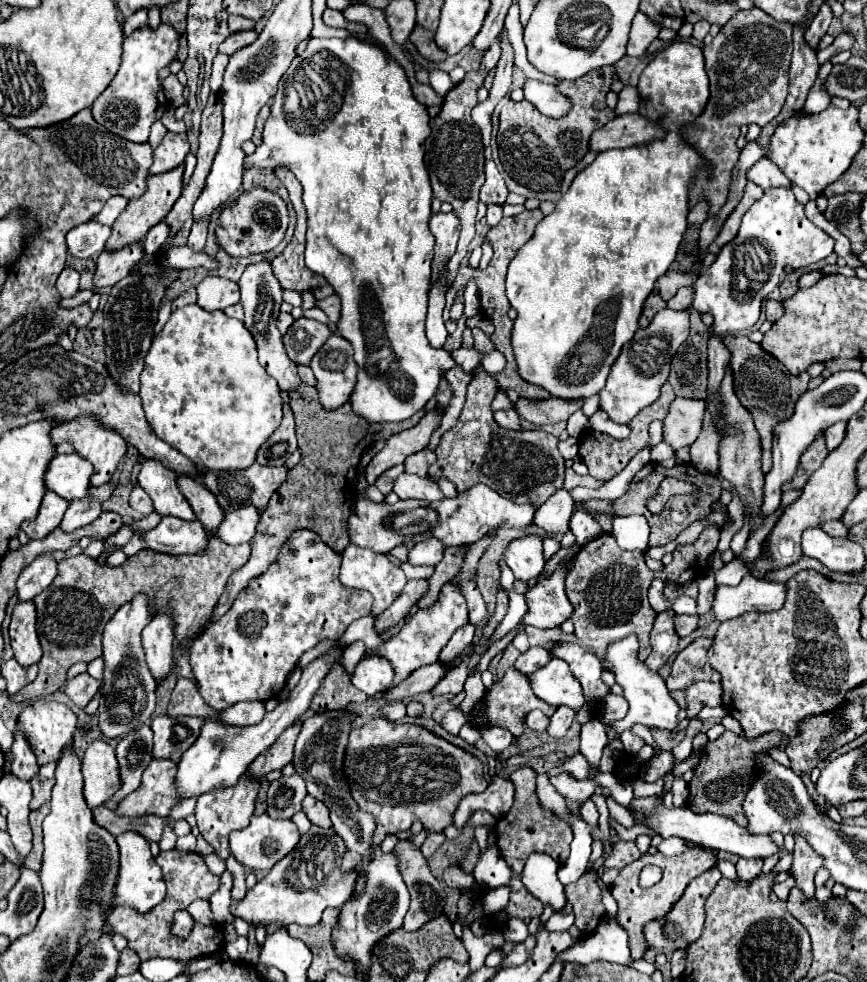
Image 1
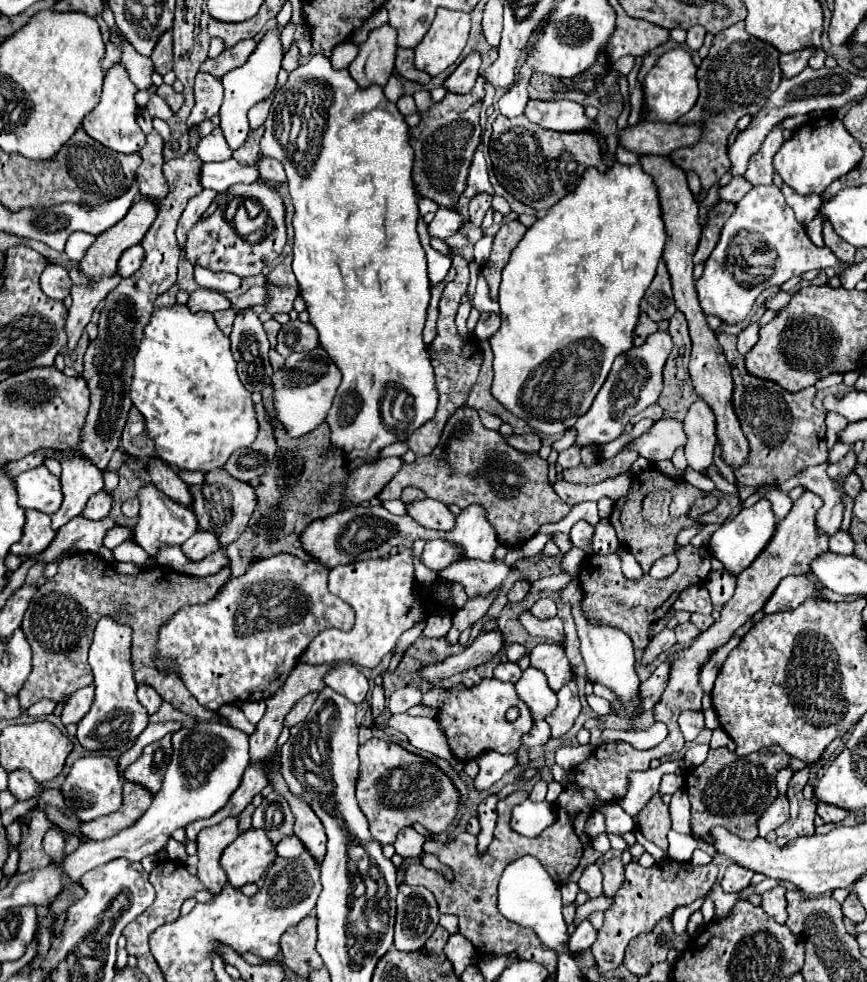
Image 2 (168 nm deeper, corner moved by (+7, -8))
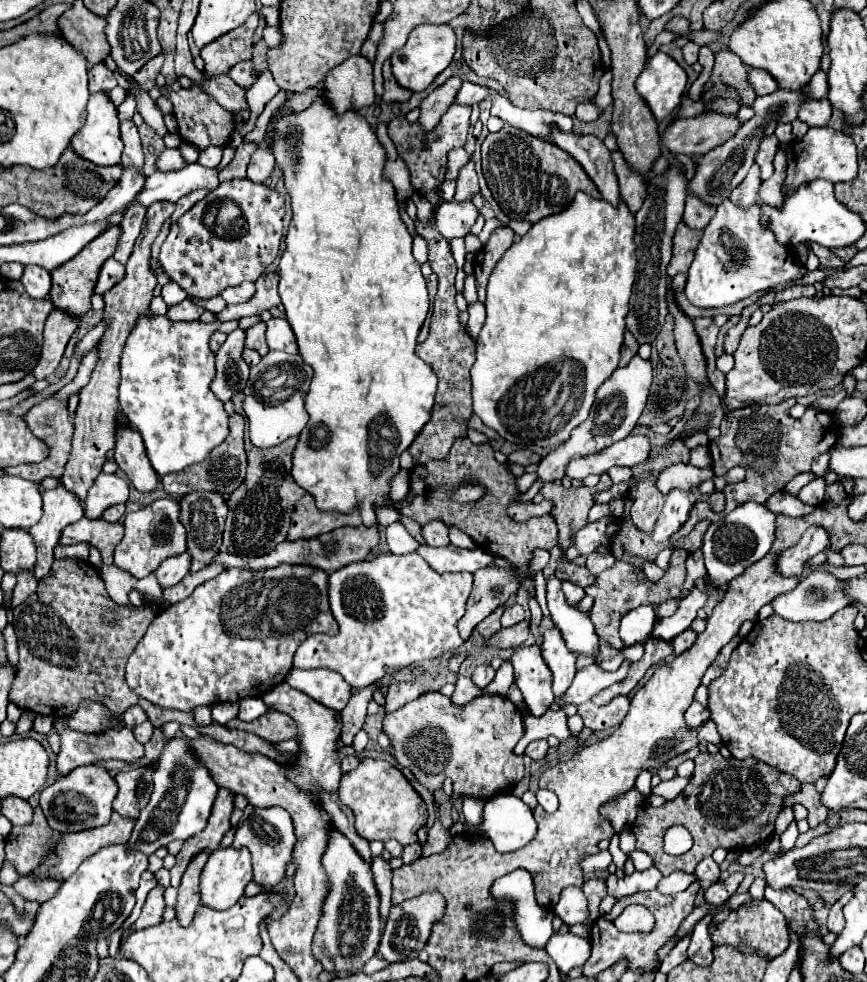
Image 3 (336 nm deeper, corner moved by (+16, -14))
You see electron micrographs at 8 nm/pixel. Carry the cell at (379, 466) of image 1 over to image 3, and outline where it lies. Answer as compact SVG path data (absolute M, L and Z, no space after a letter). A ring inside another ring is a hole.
M306 494L296 502L290 522L292 526L288 530L286 540L310 540L342 526L360 526L362 518L358 512L352 512L350 516L336 512L322 512L314 506L312 496Z

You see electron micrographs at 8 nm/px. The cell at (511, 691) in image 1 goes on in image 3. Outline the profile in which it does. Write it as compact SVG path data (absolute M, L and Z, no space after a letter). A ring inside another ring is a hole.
M426 692L400 710L386 714L382 732L390 738L396 762L408 768L430 792L442 788L440 774L444 774L452 780L454 794L490 800L514 788L524 776L522 758L514 754L514 746L524 736L522 714L502 696L482 694L466 706L454 706L440 692Z

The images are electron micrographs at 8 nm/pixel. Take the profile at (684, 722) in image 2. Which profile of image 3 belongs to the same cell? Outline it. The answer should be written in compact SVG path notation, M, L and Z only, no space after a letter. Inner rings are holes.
M694 700L692 706L690 706L690 710L686 712L686 724L688 726L700 726L706 720L710 720L710 710L704 708L700 702Z

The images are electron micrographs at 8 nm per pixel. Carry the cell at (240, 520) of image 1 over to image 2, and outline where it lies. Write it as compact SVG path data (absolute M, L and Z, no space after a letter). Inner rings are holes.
M197 530L189 540L183 542L181 548L187 554L187 558L191 558L191 560L203 560L205 556L221 550L221 544L219 544L219 536L217 534Z

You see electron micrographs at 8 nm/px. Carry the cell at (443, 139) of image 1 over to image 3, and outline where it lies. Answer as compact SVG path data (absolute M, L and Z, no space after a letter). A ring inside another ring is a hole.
M452 104L448 108L448 112L442 116L440 124L430 134L422 134L420 124L408 124L404 116L398 116L388 124L388 136L392 138L400 158L406 162L406 166L408 166L408 170L412 174L414 190L418 190L418 192L434 190L444 182L442 178L444 178L444 170L446 170L448 150L466 144L468 126L470 126L470 110L472 110L470 106Z

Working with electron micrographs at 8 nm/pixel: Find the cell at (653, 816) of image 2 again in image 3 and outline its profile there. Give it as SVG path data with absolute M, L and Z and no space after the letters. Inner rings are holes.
M698 754L694 758L694 774L690 784L680 796L666 802L664 806L654 808L642 804L632 824L636 836L636 848L650 854L656 862L656 868L668 876L676 870L694 872L696 864L710 856L716 848L726 850L744 850L758 842L764 842L774 832L774 820L784 808L784 798L800 790L800 782L756 758L724 758L722 754ZM682 824L694 838L694 846L682 856L670 856L664 852L664 832L670 826Z

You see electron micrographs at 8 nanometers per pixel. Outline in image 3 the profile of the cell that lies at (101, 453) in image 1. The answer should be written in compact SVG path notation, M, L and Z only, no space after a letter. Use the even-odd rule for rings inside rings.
M64 486L46 490L42 498L44 498L44 514L40 522L36 522L36 526L28 528L28 534L32 534L38 552L36 566L32 570L36 580L42 580L48 574L54 562L54 548L58 546L62 530L84 516L80 500Z

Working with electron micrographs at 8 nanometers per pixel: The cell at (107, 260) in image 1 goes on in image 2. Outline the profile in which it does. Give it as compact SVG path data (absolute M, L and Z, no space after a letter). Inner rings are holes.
M113 274L113 276L105 276L101 280L89 280L87 284L77 284L71 290L71 298L73 298L73 306L69 308L67 314L67 336L69 336L69 344L67 350L73 350L77 346L77 340L83 332L83 328L89 324L91 314L95 310L95 306L107 296L109 290L113 290L121 280L121 274Z

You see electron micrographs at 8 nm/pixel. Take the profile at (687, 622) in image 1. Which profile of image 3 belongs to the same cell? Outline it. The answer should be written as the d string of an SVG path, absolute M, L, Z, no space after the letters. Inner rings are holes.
M688 628L686 632L682 632L680 636L676 636L674 640L672 640L672 648L674 648L674 654L676 656L680 656L682 652L686 652L694 642L696 642L696 632L692 630L692 628Z

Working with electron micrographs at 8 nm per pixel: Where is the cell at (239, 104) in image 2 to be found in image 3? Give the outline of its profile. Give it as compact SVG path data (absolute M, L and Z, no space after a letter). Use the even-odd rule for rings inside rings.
M210 146L210 148L202 150L200 158L198 158L198 162L202 166L218 166L220 160L222 160L222 148L216 148L216 146Z

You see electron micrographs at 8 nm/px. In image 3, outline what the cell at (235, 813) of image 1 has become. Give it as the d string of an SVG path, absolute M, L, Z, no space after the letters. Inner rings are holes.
M200 852L186 868L182 882L178 886L178 900L176 900L174 910L176 910L176 918L178 918L180 926L188 926L192 922L196 908L200 906L198 878L200 878L200 872L202 872L206 860L208 860L208 852Z

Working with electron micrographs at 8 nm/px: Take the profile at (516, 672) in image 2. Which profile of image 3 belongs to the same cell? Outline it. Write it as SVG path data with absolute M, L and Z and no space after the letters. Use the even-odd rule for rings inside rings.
M480 664L480 666L476 666L476 670L474 670L474 674L472 674L472 682L478 686L478 688L486 688L490 682L492 682L492 678L494 678L494 668L490 666L490 664Z

